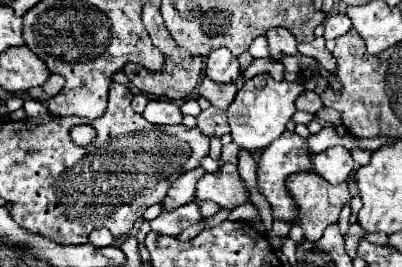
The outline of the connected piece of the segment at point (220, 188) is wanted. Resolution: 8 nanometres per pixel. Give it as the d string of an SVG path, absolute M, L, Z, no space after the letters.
M224 164L218 172L206 174L196 186L198 200L212 200L220 208L232 210L246 202L244 180L238 174L236 164Z

